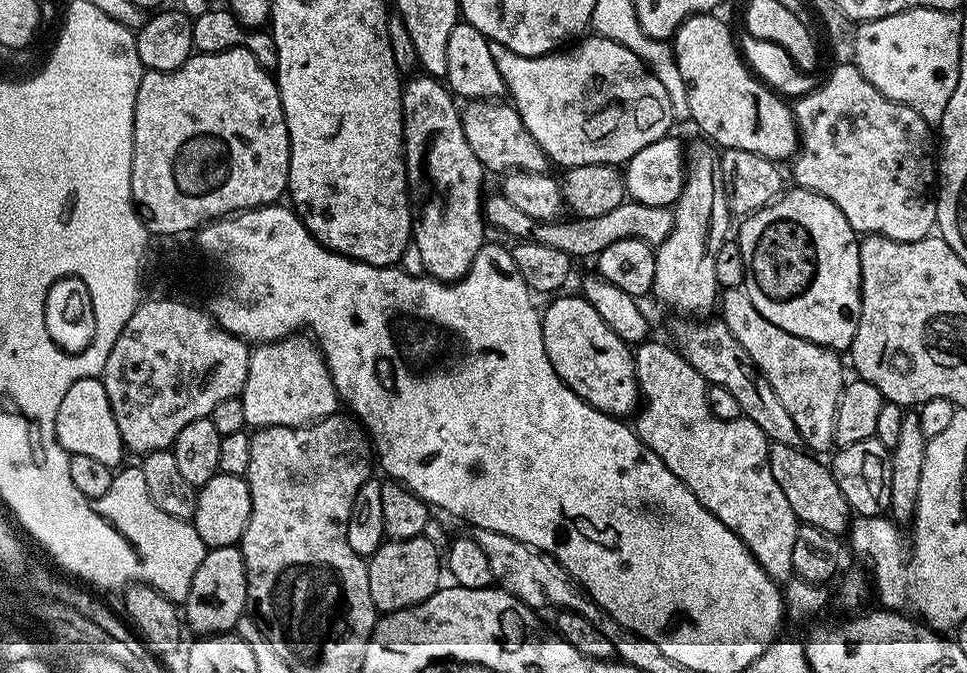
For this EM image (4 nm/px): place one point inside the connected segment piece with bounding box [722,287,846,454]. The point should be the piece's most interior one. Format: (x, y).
(809, 379)

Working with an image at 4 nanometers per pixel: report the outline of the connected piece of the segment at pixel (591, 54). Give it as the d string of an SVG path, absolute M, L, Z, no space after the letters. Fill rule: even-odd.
M588 34L579 42L546 56L519 56L514 54L514 50L506 50L506 46L490 43L490 54L494 54L494 66L498 66L498 74L502 74L507 95L509 97L512 95L510 103L522 118L526 130L530 130L530 134L534 134L534 142L538 142L538 146L542 146L542 150L548 155L549 161L553 165L561 164L561 169L567 170L574 166L586 166L587 164L623 166L628 163L630 158L634 158L634 154L638 154L638 150L642 150L642 146L650 146L650 142L658 142L673 131L674 117L670 98L666 94L666 86L662 86L662 82L658 82L656 75L644 65L642 58L638 58L638 54L634 54L634 50L626 50L626 46L622 46L610 38Z

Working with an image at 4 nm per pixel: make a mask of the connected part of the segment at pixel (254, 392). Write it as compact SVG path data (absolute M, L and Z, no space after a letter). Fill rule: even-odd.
M293 334L285 336L283 340L261 343L251 349L251 354L250 370L246 374L246 386L242 393L246 423L253 424L257 430L273 426L290 428L304 426L309 422L319 422L324 417L338 412L336 387L331 374L328 373L328 365L324 363L324 354L307 335Z

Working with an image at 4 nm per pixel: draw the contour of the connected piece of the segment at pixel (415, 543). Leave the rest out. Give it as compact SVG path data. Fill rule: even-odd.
M422 535L409 540L388 540L368 560L370 598L374 598L377 613L412 608L430 598L441 587L442 556L436 553L435 546L428 539L427 535Z

